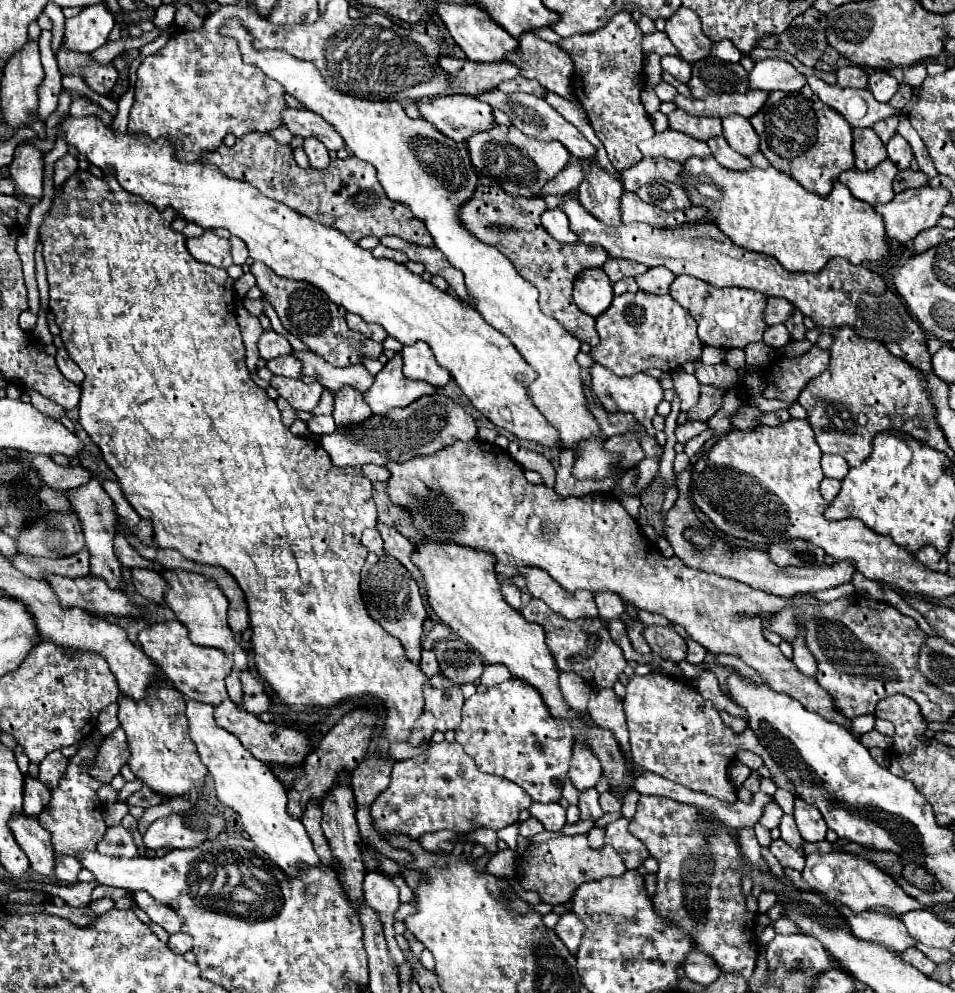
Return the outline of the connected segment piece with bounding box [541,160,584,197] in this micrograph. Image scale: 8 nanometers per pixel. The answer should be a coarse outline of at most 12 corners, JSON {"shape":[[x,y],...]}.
{"shape":[[580,160],[571,162],[543,187],[541,195],[578,188],[584,179]]}

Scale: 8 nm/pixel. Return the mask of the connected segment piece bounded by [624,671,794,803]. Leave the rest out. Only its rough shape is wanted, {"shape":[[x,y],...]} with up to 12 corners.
{"shape":[[634,673],[632,759],[692,791],[738,797],[744,749],[794,791],[754,731],[734,733],[680,679]]}

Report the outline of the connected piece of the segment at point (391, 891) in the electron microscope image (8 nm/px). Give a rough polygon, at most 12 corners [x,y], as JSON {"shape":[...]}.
{"shape":[[384,873],[364,877],[366,903],[378,911],[390,955],[400,967],[404,955],[394,939],[398,887]]}

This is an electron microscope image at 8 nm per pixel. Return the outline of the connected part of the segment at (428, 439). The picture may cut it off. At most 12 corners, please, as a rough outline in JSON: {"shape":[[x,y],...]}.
{"shape":[[436,391],[322,439],[336,467],[384,465],[476,437]]}

